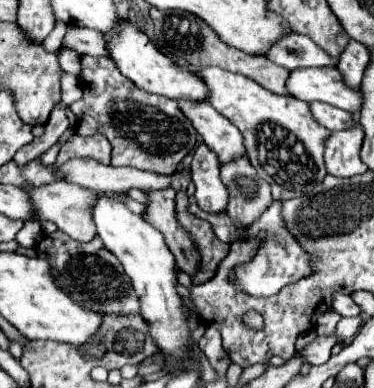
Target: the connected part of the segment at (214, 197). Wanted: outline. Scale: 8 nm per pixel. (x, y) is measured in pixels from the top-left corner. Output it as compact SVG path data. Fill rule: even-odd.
M198 145L192 157L192 181L196 185L196 203L202 211L220 213L228 203L228 189L220 181L220 161L212 149Z

